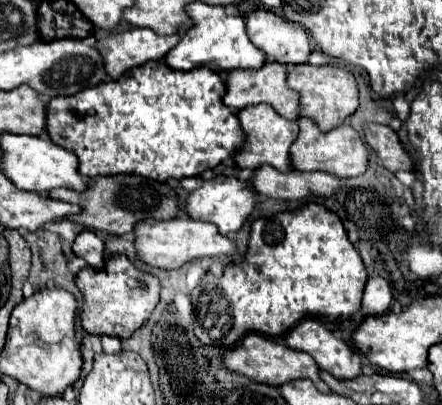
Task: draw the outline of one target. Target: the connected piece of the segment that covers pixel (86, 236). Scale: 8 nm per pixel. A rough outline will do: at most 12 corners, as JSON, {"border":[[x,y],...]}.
{"border":[[82,231],[72,251],[94,269],[104,265],[104,241]]}

